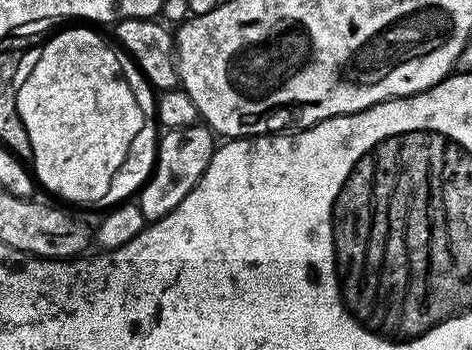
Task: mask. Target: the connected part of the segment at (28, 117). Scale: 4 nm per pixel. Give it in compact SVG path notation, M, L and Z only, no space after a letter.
M80 28L84 29L64 29L43 42L32 70L19 82L16 91L18 115L22 115L26 135L30 135L30 165L35 180L43 188L45 185L62 200L73 201L76 205L112 207L117 202L108 195L110 175L118 163L120 167L126 163L136 137L153 118L141 112L132 93L128 93L128 85L124 85L124 77L120 77L120 69L116 69L116 56L108 53L109 42L92 30L95 28Z

